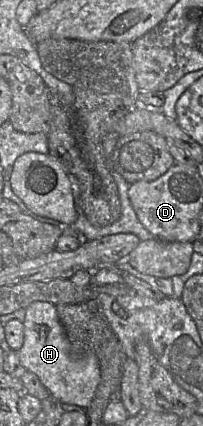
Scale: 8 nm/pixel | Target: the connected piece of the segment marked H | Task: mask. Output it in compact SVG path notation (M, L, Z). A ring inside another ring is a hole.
M33 302L26 309L24 342L17 351L20 363L36 374L49 393L61 403L87 409L100 382L99 361L94 352L82 358L71 358L70 344L60 322L56 306L49 302Z

